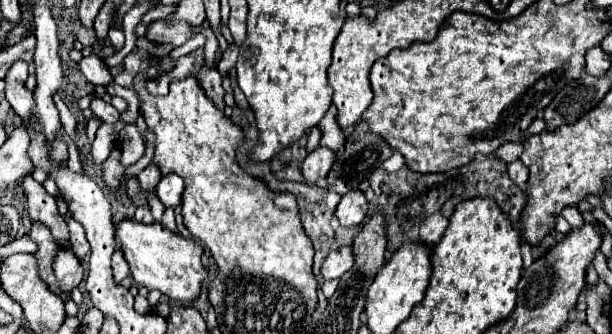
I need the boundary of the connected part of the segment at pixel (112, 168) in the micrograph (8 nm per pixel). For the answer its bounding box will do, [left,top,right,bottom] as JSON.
[103,148,125,188]

